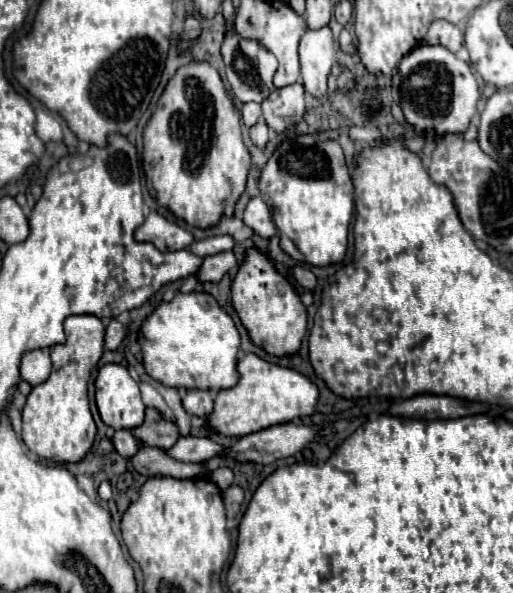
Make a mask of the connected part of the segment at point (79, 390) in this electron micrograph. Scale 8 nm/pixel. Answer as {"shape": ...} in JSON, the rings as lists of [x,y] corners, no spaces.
{"shape":[[[70,315],[64,321],[64,331],[66,331],[66,343],[58,343],[50,347],[50,359],[52,359],[52,373],[50,377],[40,383],[34,385],[24,411],[22,411],[22,441],[26,443],[26,447],[44,457],[44,459],[54,459],[56,463],[74,463],[80,461],[88,449],[94,443],[96,437],[96,425],[88,407],[88,379],[92,369],[98,365],[102,351],[104,351],[104,325],[100,321],[100,317],[96,315]]]}

